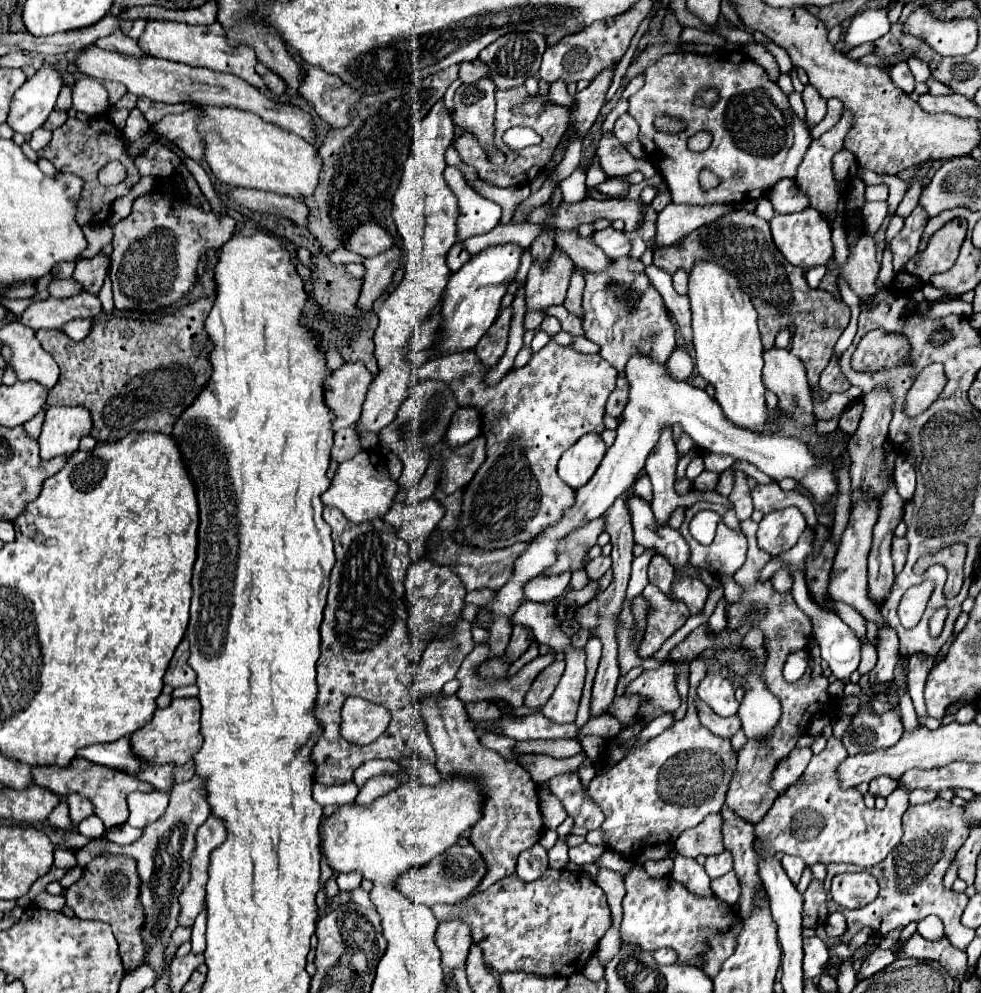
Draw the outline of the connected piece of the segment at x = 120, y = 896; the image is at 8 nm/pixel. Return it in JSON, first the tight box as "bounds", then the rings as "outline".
{"bounds":[65,852,149,972],"outline":[[[101,852],[95,856],[83,870],[83,876],[65,892],[67,906],[75,912],[81,920],[101,920],[113,928],[113,934],[119,942],[119,956],[123,962],[125,972],[131,972],[143,966],[147,960],[149,948],[141,938],[141,928],[145,924],[143,904],[139,902],[139,874],[137,862],[125,854],[109,854]]]}

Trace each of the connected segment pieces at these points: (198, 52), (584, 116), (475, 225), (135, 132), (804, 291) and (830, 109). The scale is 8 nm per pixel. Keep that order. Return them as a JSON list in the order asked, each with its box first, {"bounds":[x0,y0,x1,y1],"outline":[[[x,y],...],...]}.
[{"bounds":[137,20,265,88],"outline":[[[147,20],[147,26],[145,26],[143,34],[139,36],[137,44],[147,56],[183,62],[189,66],[201,66],[201,68],[209,68],[213,72],[235,74],[255,88],[265,86],[263,80],[255,72],[257,58],[253,56],[253,52],[249,52],[249,48],[231,48],[225,42],[225,32],[223,32],[221,24],[199,26],[199,24],[185,24],[185,22],[175,22],[175,20]]]},{"bounds":[571,66,615,136],"outline":[[[615,66],[611,68],[605,68],[589,88],[577,92],[577,114],[571,110],[571,120],[577,120],[575,124],[575,136],[583,136],[589,132],[589,128],[593,126],[593,122],[597,120],[603,104],[605,104],[605,94],[613,82],[613,76],[615,76]]]},{"bounds":[445,166,501,240],"outline":[[[447,166],[445,180],[453,194],[459,200],[459,218],[457,218],[457,240],[467,240],[471,236],[491,232],[501,220],[501,206],[485,200],[473,188],[467,186],[463,174]]]},{"bounds":[123,110,149,142],"outline":[[[131,110],[123,134],[125,134],[125,138],[127,138],[129,142],[133,142],[133,140],[137,140],[137,136],[141,136],[147,128],[149,128],[149,124],[145,124],[145,120],[141,120],[141,114],[139,114],[137,110]]]},{"bounds":[655,210,851,396],"outline":[[[737,210],[715,220],[711,226],[703,226],[691,232],[689,236],[685,236],[681,248],[665,246],[661,250],[655,250],[655,266],[665,270],[667,274],[677,272],[677,268],[685,268],[685,272],[689,272],[689,268],[693,268],[693,260],[721,262],[741,280],[741,286],[751,296],[753,306],[759,312],[759,332],[761,332],[763,348],[773,346],[777,332],[783,326],[791,328],[793,332],[791,352],[797,354],[805,364],[809,384],[821,396],[825,396],[825,392],[817,384],[819,374],[827,366],[829,358],[833,356],[835,342],[847,328],[851,310],[845,302],[833,300],[829,292],[819,288],[811,290],[807,286],[807,280],[801,268],[793,268],[793,264],[783,260],[781,252],[777,252],[769,232],[769,222],[745,210]]]},{"bounds":[811,98,843,138],"outline":[[[836,98],[827,100],[827,112],[824,119],[811,130],[811,137],[819,138],[823,133],[831,129],[841,118],[843,105]]]}]

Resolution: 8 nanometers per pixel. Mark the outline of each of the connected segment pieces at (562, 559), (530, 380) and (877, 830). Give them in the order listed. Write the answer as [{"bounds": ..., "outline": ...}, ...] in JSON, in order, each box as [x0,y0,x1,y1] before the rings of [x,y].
[{"bounds":[547,518,605,574],"outline":[[[597,518],[593,522],[589,522],[587,526],[579,528],[577,532],[571,532],[557,550],[557,564],[547,572],[547,574],[561,574],[561,572],[575,572],[579,568],[583,568],[585,564],[585,556],[589,552],[589,548],[597,542],[599,534],[605,530],[605,520]]]},{"bounds":[417,308,617,548],"outline":[[[505,308],[489,332],[479,340],[475,352],[455,352],[441,358],[435,358],[427,362],[419,372],[417,380],[441,380],[445,382],[457,400],[459,406],[477,408],[481,412],[481,434],[487,438],[487,460],[477,470],[475,478],[469,482],[469,486],[463,492],[463,510],[459,520],[459,532],[465,534],[465,540],[469,546],[475,548],[505,548],[515,542],[529,542],[533,536],[541,530],[553,524],[553,520],[559,520],[563,510],[573,504],[575,490],[569,488],[559,476],[557,476],[557,462],[561,454],[571,448],[583,434],[597,432],[601,434],[605,430],[603,416],[605,416],[605,404],[609,394],[615,390],[617,382],[617,370],[605,362],[599,354],[581,354],[573,348],[559,346],[557,342],[549,342],[545,348],[541,348],[531,362],[525,368],[511,368],[495,386],[485,384],[485,376],[491,366],[495,366],[507,348],[509,338],[509,326],[513,318],[513,308]]]},{"bounds":[754,736,909,866],"outline":[[[835,736],[827,740],[827,746],[821,754],[813,756],[805,774],[799,778],[797,784],[789,786],[783,796],[779,796],[773,804],[773,808],[765,814],[765,818],[755,826],[754,844],[764,854],[791,854],[805,860],[807,866],[815,862],[831,864],[831,862],[847,862],[857,866],[875,866],[899,844],[901,840],[901,816],[905,814],[909,806],[909,794],[903,788],[897,788],[889,798],[887,806],[883,810],[867,808],[863,802],[863,796],[859,790],[841,790],[837,784],[837,762],[843,762],[847,758],[847,752]]]}]

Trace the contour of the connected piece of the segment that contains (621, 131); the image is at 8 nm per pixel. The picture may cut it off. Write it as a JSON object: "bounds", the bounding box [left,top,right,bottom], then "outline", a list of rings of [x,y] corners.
{"bounds":[615,113,639,144],"outline":[[[625,113],[617,119],[615,123],[615,136],[623,144],[637,140],[637,134],[639,134],[639,126],[637,126],[637,122],[635,122],[635,118],[631,114]]]}

